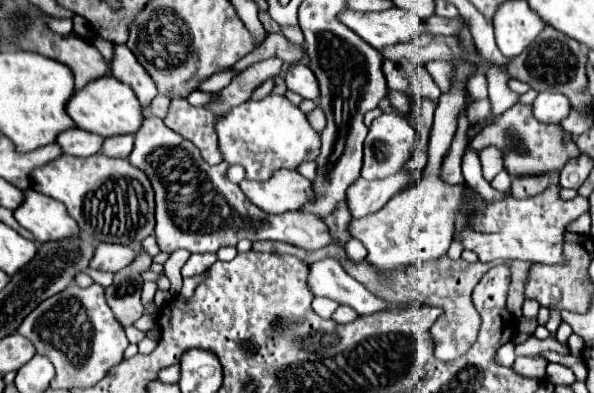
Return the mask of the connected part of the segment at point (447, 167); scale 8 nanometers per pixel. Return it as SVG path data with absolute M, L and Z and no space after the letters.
M465 111L461 113L459 117L459 125L457 125L457 133L455 133L455 139L453 139L453 145L449 149L449 153L445 155L445 165L443 165L443 171L441 171L441 177L447 181L447 183L457 183L457 185L463 185L465 179L463 179L463 173L461 173L461 159L463 159L463 153L467 149L467 129L469 129L469 123L467 123L467 117L465 117Z

